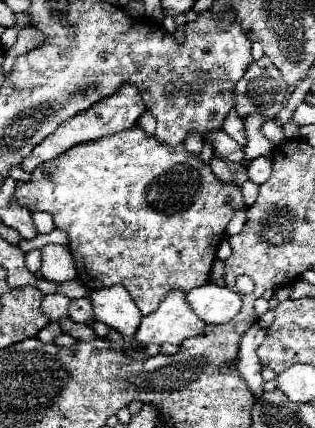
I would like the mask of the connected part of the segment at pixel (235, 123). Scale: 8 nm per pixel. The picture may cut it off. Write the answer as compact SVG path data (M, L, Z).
M234 111L228 113L226 121L224 121L224 127L222 127L234 141L238 141L242 147L246 145L246 131L244 131L244 123L240 117L236 117Z

